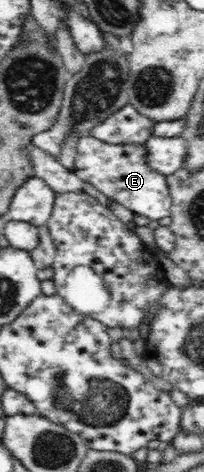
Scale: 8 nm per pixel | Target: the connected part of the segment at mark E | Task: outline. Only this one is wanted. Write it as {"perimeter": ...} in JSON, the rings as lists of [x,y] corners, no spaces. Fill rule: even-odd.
{"perimeter":[[[95,136],[80,137],[73,172],[81,181],[91,183],[109,200],[117,201],[134,214],[155,221],[170,215],[172,199],[167,176],[149,166],[144,145],[109,144]]]}

